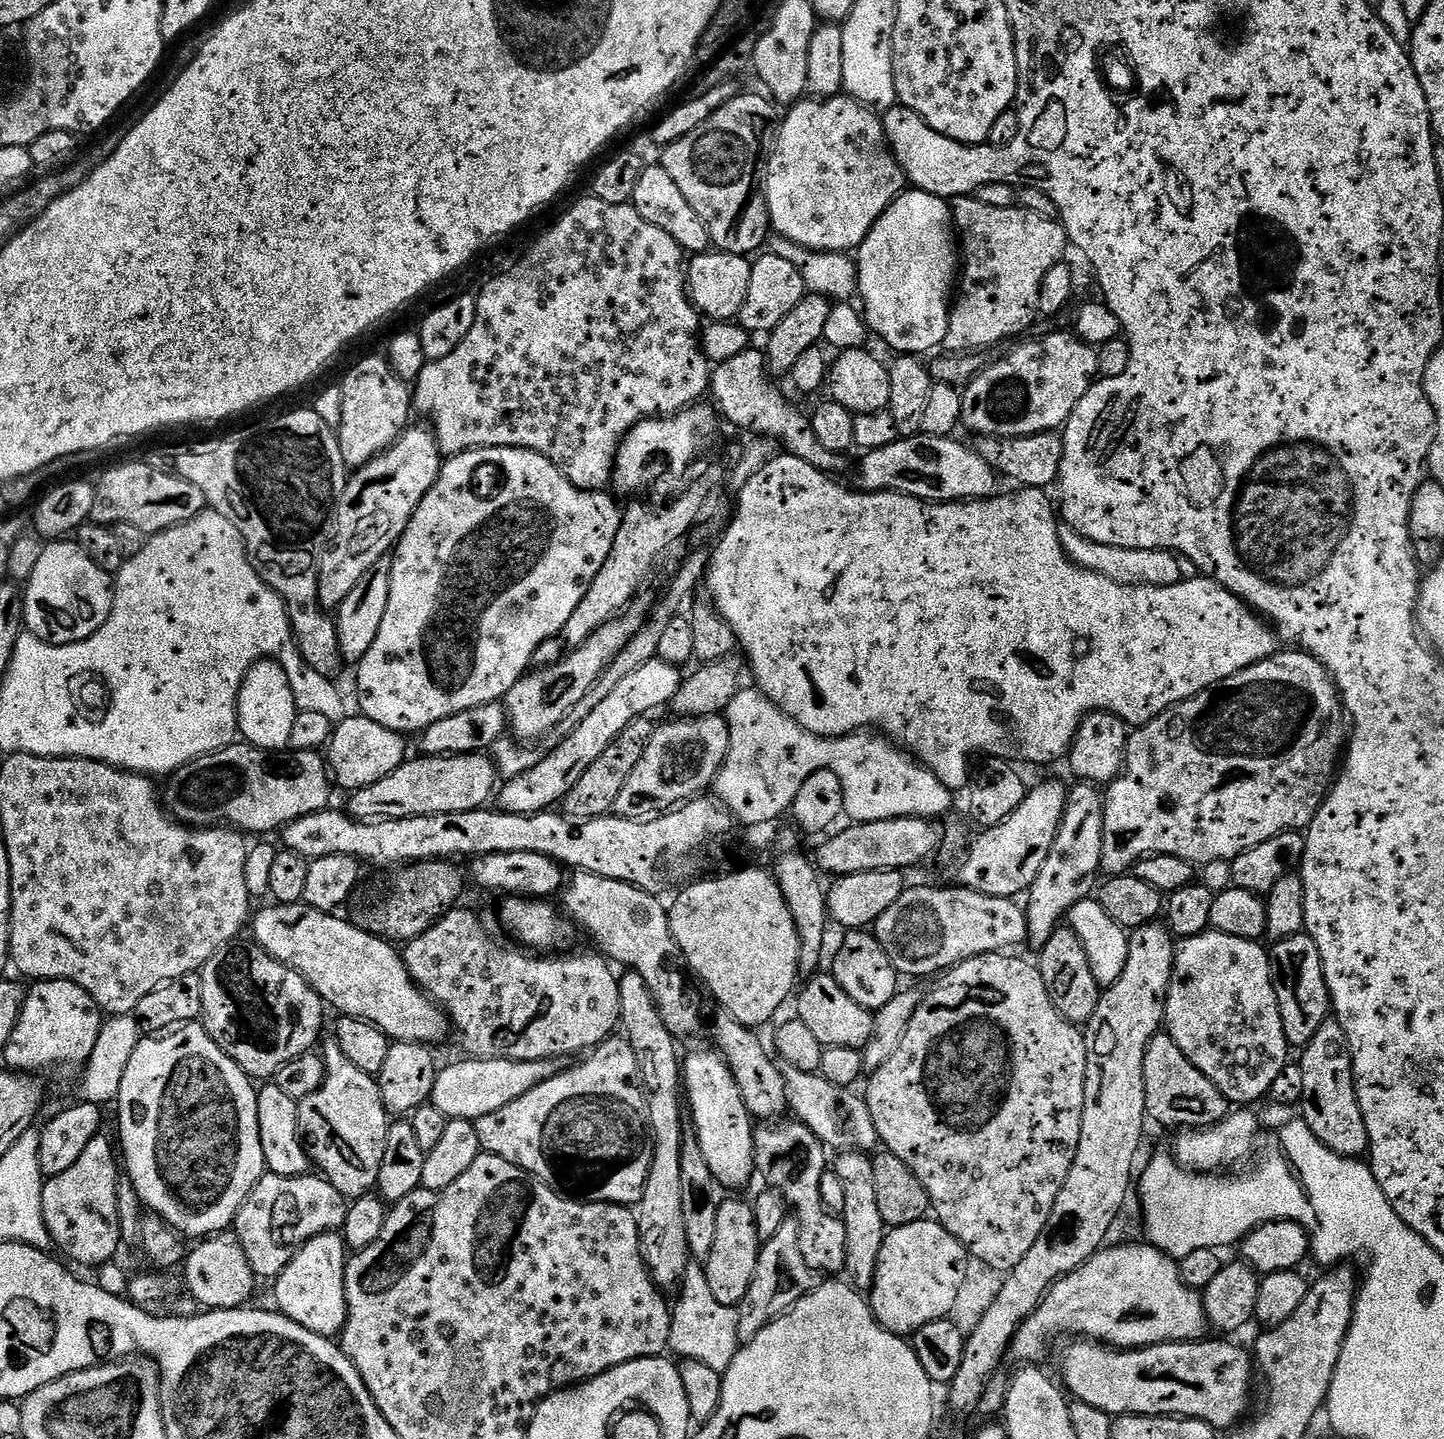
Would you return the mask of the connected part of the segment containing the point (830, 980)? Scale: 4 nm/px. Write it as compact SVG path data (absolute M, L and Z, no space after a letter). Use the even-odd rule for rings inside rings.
M812 974L807 977L808 980L799 989L796 1000L795 1015L802 1022L806 1022L806 1026L814 1034L814 1038L818 1038L818 1042L825 1048L833 1048L834 1046L846 1046L847 1048L863 1049L867 1046L868 1039L875 1030L875 1022L873 1013L867 1008L858 1006L858 1002L854 1002L854 998L850 998L850 994L846 994L846 990L842 990L842 986L838 986L836 979L830 974Z

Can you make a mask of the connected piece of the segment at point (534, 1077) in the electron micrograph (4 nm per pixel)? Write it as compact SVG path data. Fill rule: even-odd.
M463 1058L457 1064L449 1068L441 1067L436 1074L434 1090L430 1103L438 1106L442 1114L446 1114L449 1120L471 1120L473 1122L482 1119L486 1114L494 1114L494 1110L502 1110L502 1106L510 1106L514 1098L522 1098L522 1094L530 1094L534 1086L542 1086L550 1078L554 1078L563 1072L566 1064L563 1059L551 1060L478 1060L475 1058Z

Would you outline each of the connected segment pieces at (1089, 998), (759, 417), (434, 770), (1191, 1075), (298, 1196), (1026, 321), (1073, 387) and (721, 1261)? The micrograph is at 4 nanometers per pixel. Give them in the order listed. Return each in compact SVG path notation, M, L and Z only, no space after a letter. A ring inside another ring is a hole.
M1060 926L1039 949L1038 956L1038 967L1042 982L1046 982L1046 994L1050 994L1050 1002L1054 1002L1054 1006L1071 1024L1087 1025L1100 1001L1102 986L1094 978L1094 970L1090 970L1090 958L1086 958L1082 938L1078 938L1072 928Z
M750 346L742 354L734 354L734 358L712 368L711 403L727 423L729 420L734 427L753 432L750 433L753 437L767 438L777 445L780 443L787 455L802 458L802 462L810 462L810 466L819 472L837 474L842 471L845 453L826 450L826 446L818 442L809 413L795 408L771 378L765 353L761 349L759 352L756 346Z
M473 754L470 756L425 756L421 755L420 760L415 760L415 758L409 758L405 760L402 766L398 766L398 770L394 770L390 774L386 774L386 778L382 778L378 782L374 782L374 786L366 786L365 788L355 789L351 793L352 796L348 800L348 805L346 805L347 811L351 815L355 816L358 820L370 820L377 821L381 818L385 820L393 820L394 818L410 818L411 816L421 816L422 814L454 814L455 812L465 812L466 810L474 810L475 808L485 807L489 802L488 799L493 799L494 793L498 788L498 775L495 765L492 760L489 759L487 755L484 754Z
M1158 1034L1146 1046L1144 1058L1144 1081L1146 1082L1146 1110L1151 1119L1156 1119L1164 1128L1191 1130L1209 1128L1222 1122L1228 1116L1230 1105L1228 1099L1178 1050L1171 1036Z
M265 1174L238 1210L234 1231L257 1277L275 1278L296 1257L297 1250L303 1244L323 1232L343 1229L349 1207L349 1201L341 1192L334 1190L332 1183L324 1179L323 1175Z
M975 195L957 196L951 201L951 206L955 231L962 234L962 275L948 314L943 347L952 354L976 354L981 351L979 348L992 348L1026 331L1038 320L1038 290L1042 290L1042 278L1046 278L1050 266L1065 259L1064 251L1069 251L1070 245L1066 230L1059 220L1041 218L1019 206L986 206L986 202L977 200Z
M1071 331L1052 332L1041 340L1028 340L1020 344L1009 356L981 367L973 380L969 380L962 395L962 424L976 436L1037 436L1039 432L1056 432L1067 424L1074 406L1082 402L1086 390L1098 379L1098 354Z
M720 1200L717 1203L714 1246L710 1249L708 1260L702 1267L710 1291L722 1306L736 1308L744 1300L746 1290L750 1290L750 1278L754 1278L754 1268L758 1262L760 1245L758 1230L754 1226L754 1210L751 1203L744 1200Z

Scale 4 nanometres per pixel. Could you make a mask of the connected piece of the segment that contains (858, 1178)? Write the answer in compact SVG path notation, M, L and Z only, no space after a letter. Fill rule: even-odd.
M841 1151L835 1157L834 1172L840 1179L840 1196L844 1199L842 1219L846 1226L846 1262L844 1272L853 1288L857 1290L871 1289L874 1274L878 1266L878 1250L882 1250L882 1242L886 1235L886 1225L882 1222L882 1214L878 1210L878 1198L874 1191L874 1166L871 1159L863 1152Z

